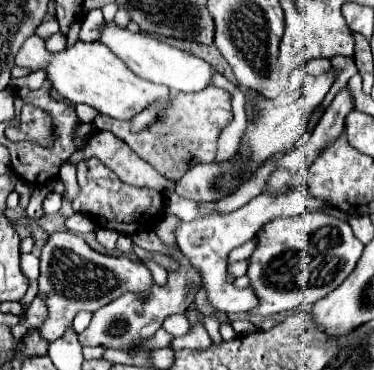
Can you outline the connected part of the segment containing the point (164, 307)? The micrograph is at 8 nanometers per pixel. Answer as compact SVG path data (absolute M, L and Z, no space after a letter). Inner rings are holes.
M154 231L136 233L136 235L132 235L132 241L134 241L138 247L142 247L142 249L158 251L158 253L166 253L166 255L176 257L176 259L180 261L180 269L168 273L168 285L166 285L166 287L154 285L154 289L152 289L152 293L148 295L146 301L140 301L140 299L138 299L136 295L132 295L132 293L124 293L122 297L114 299L112 303L104 305L100 311L96 311L96 313L92 315L90 325L78 335L82 345L102 345L102 347L110 347L110 349L126 349L126 351L130 351L134 343L140 343L140 341L152 337L152 335L162 327L162 321L164 321L168 315L184 313L184 311L192 305L192 299L194 299L196 291L200 289L200 275L196 273L196 269L188 263L188 259L186 259L180 251L170 251L170 249L166 249L166 247L160 243L160 239L156 237Z

